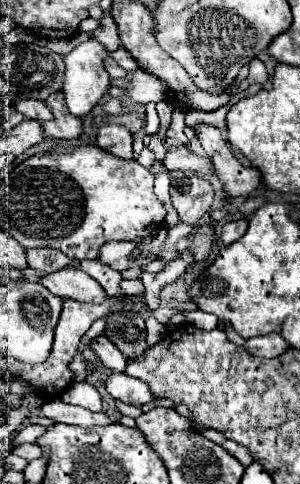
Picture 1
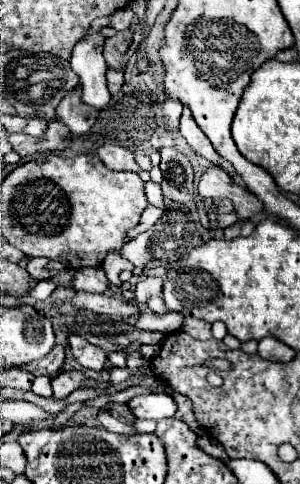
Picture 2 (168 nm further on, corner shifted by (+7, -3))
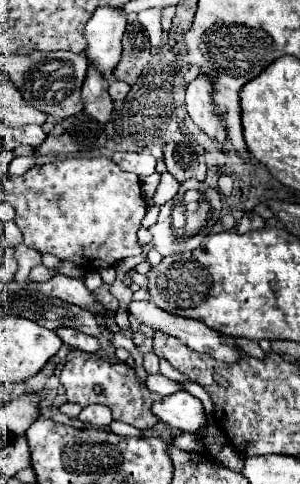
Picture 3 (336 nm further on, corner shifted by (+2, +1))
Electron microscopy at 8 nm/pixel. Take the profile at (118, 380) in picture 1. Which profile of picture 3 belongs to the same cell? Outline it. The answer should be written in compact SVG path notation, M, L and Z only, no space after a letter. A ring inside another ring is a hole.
M177 391L165 397L163 401L155 403L153 413L169 427L193 435L199 435L199 431L205 427L207 421L201 401L189 395L187 391Z

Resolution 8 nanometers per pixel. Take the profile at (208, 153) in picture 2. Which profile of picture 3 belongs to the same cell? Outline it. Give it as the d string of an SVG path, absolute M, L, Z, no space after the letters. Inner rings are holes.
M209 75L195 77L187 87L187 113L199 125L203 133L217 141L225 141L225 125L221 125L221 113L213 105L213 81Z

